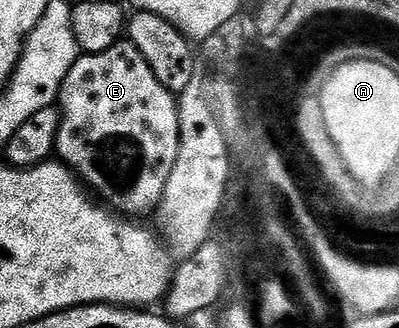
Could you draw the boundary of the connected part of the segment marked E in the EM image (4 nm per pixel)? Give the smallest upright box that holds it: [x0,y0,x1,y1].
[55,41,179,217]

